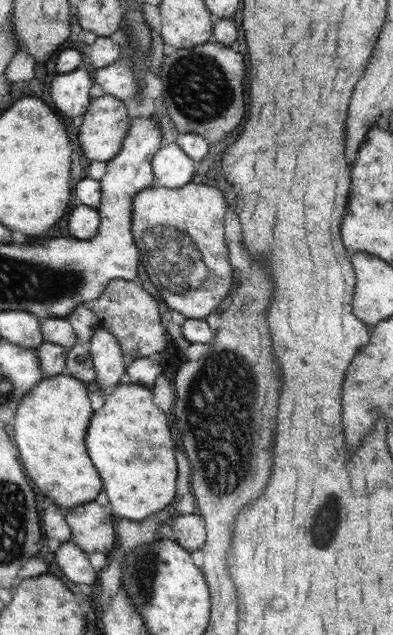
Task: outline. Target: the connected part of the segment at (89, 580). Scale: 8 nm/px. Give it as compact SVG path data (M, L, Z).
M71 540L61 543L56 550L56 564L74 584L92 586L99 579L100 572L94 570L88 560L88 555Z

